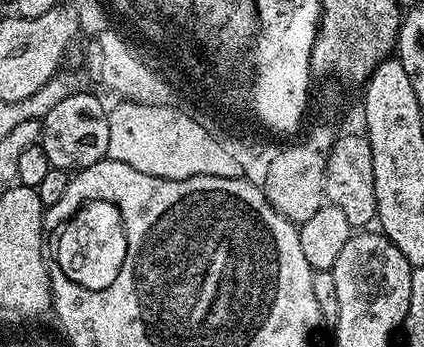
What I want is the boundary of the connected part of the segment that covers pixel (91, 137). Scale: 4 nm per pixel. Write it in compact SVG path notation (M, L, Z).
M75 91L56 103L41 120L40 144L51 168L75 173L103 160L108 149L108 117L106 106L90 93Z

